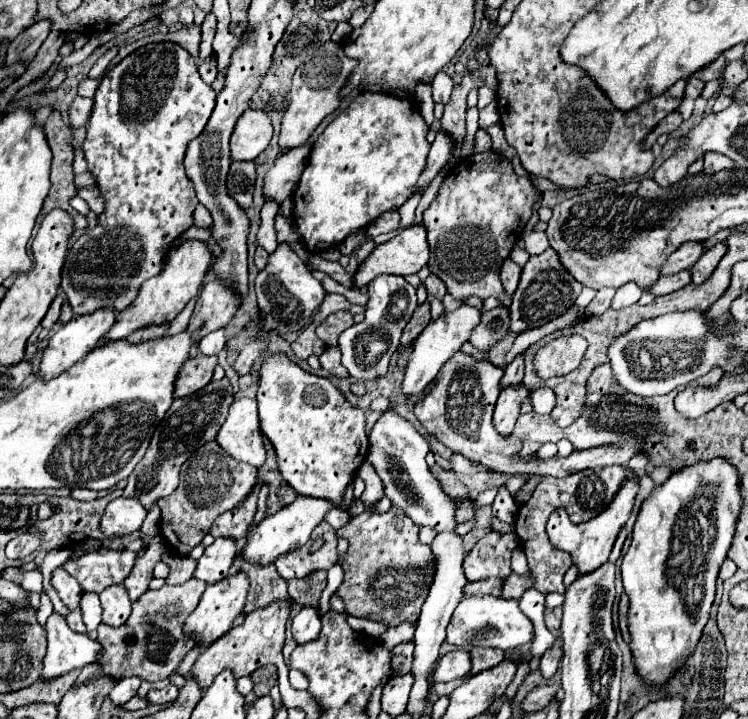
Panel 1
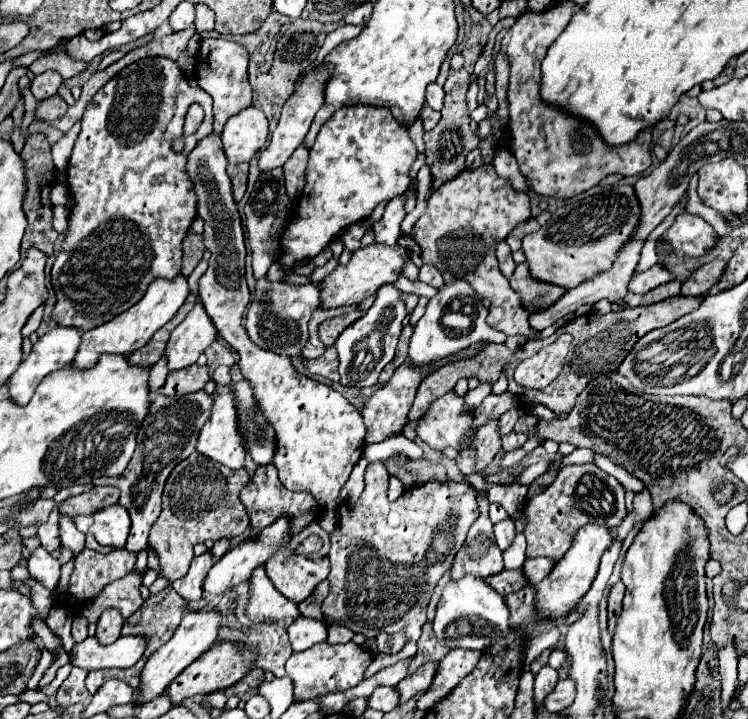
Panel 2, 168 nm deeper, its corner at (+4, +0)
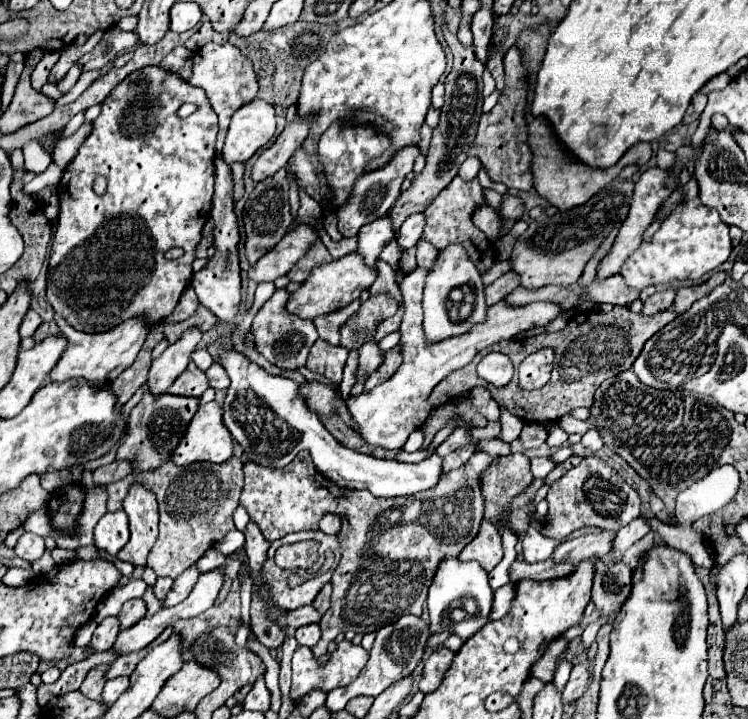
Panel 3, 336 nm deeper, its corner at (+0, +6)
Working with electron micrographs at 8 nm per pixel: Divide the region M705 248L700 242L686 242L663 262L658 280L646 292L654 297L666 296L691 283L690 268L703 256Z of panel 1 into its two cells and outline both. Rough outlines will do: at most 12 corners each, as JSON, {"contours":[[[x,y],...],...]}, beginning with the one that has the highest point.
{"contours":[[[686,242],[663,262],[659,275],[690,270],[703,256],[700,242]],[[681,270],[658,280],[646,292],[666,296],[688,286],[691,274]]]}

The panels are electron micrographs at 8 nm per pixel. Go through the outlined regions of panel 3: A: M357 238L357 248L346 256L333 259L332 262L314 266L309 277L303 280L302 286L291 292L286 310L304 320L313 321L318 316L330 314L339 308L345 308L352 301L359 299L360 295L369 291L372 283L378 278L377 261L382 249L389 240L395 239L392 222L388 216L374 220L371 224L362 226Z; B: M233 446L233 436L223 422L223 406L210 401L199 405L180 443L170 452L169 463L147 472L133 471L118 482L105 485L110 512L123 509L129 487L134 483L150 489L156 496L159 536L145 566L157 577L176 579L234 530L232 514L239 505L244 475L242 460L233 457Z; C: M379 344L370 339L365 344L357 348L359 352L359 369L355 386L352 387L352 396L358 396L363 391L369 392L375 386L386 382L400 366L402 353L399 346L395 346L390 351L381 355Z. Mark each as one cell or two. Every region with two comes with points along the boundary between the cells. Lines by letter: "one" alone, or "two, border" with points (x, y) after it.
A: two, border (354, 252), (364, 261), (375, 270)
B: two, border (232, 457), (230, 456), (220, 463), (209, 461), (193, 461), (185, 465), (169, 463)
C: two, border (383, 356), (377, 368), (365, 380), (363, 390)

